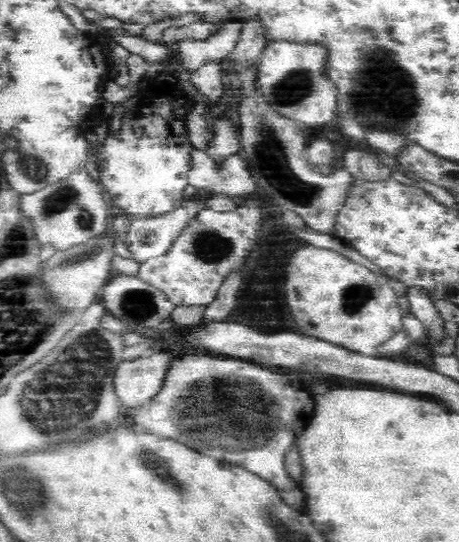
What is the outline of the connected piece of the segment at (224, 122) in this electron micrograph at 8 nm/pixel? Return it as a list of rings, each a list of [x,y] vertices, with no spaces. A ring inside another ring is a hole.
[[[227,116],[216,120],[214,125],[217,128],[217,136],[214,143],[207,151],[207,155],[216,167],[216,171],[222,171],[224,164],[232,159],[232,156],[240,154],[240,143],[238,143],[237,128],[230,123]]]

